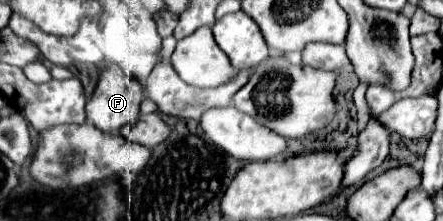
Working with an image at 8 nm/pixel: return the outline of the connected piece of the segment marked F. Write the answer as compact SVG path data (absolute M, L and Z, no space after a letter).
M117 65L107 67L99 77L93 97L87 101L87 107L85 107L87 121L105 133L119 133L125 125L135 123L135 119L139 115L141 99L143 99L143 87L137 79L133 79L131 75L125 75L121 71L121 67L117 67Z

